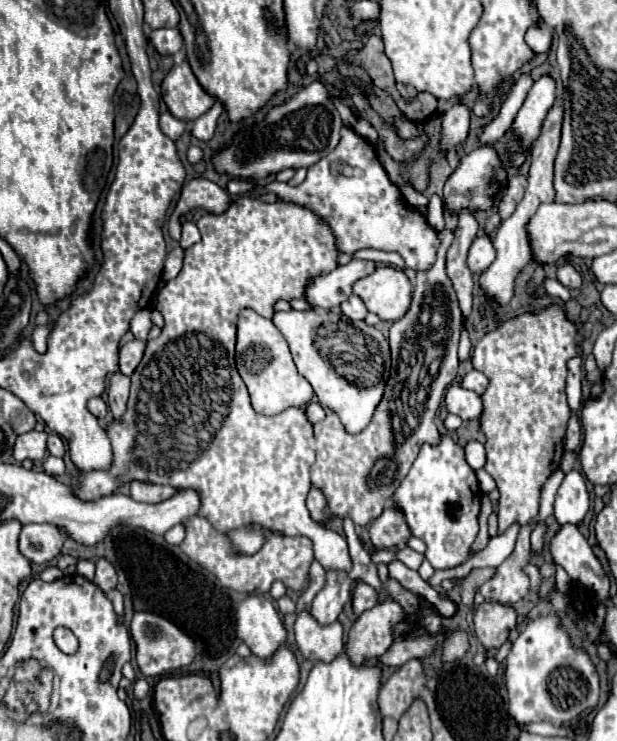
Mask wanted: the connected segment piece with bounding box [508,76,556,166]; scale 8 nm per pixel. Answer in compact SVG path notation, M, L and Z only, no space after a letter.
M542 76L530 88L530 92L512 124L518 140L512 144L512 148L510 148L512 152L508 156L516 166L522 166L522 162L526 160L524 150L536 140L536 134L540 134L540 126L542 126L548 110L552 108L554 98L556 98L556 82L550 76Z

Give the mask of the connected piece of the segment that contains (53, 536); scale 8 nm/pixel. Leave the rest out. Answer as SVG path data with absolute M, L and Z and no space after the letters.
M24 524L18 540L20 552L36 564L54 560L64 544L64 536L54 524Z

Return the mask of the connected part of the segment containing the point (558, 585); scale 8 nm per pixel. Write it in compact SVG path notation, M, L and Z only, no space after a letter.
M556 567L556 573L555 573L555 588L561 592L565 593L571 588L572 581L566 571L561 567Z

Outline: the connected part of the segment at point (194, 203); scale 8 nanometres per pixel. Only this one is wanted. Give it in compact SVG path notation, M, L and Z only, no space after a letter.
M194 178L188 184L184 184L180 200L170 216L168 222L168 232L174 240L180 240L180 216L188 214L194 208L204 208L206 212L212 214L222 214L230 206L230 196L224 192L218 184L206 180L206 178Z

